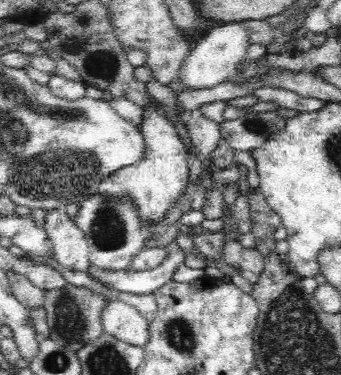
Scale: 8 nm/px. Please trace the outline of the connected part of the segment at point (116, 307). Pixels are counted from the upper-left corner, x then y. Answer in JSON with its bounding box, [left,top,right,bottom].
[101,299,149,348]

